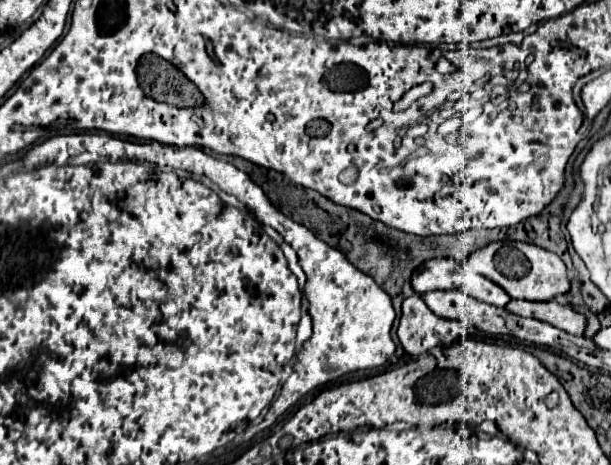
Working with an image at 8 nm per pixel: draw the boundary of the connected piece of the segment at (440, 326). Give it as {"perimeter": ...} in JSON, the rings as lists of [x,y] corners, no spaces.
{"perimeter":[[[418,293],[402,303],[398,339],[408,355],[422,355],[436,345],[450,345],[460,333],[462,325],[458,321],[434,315]]]}

